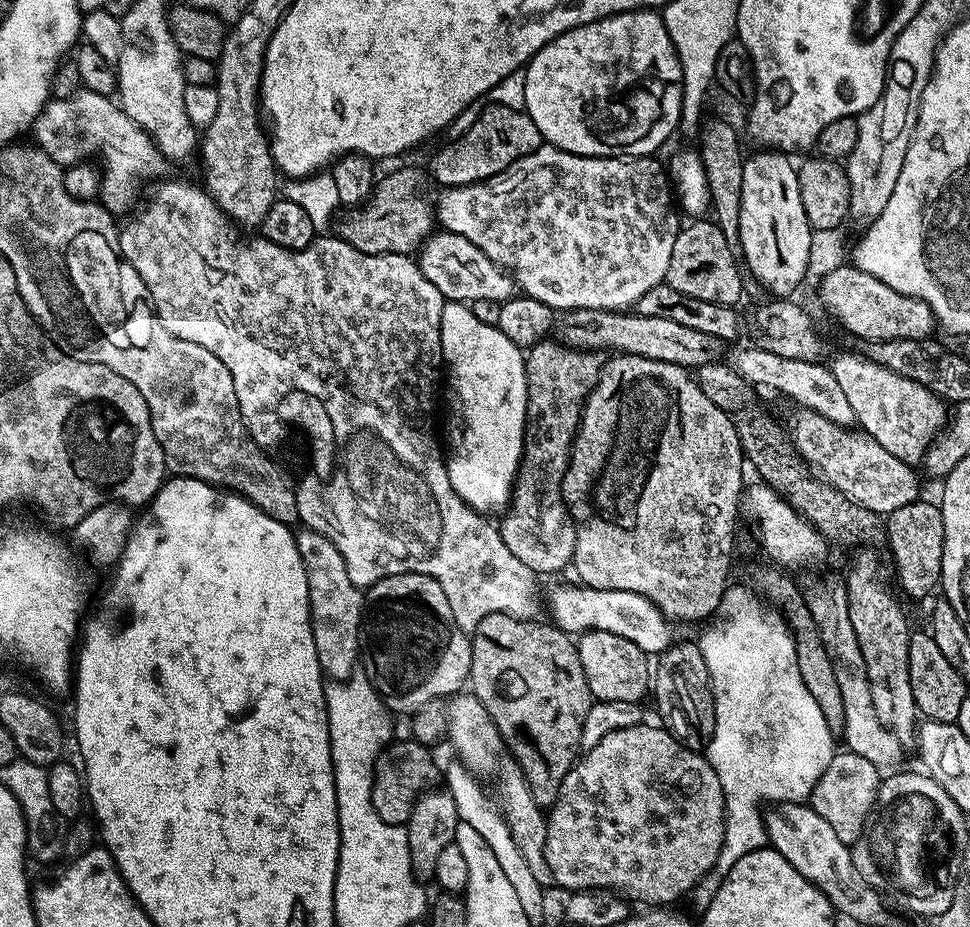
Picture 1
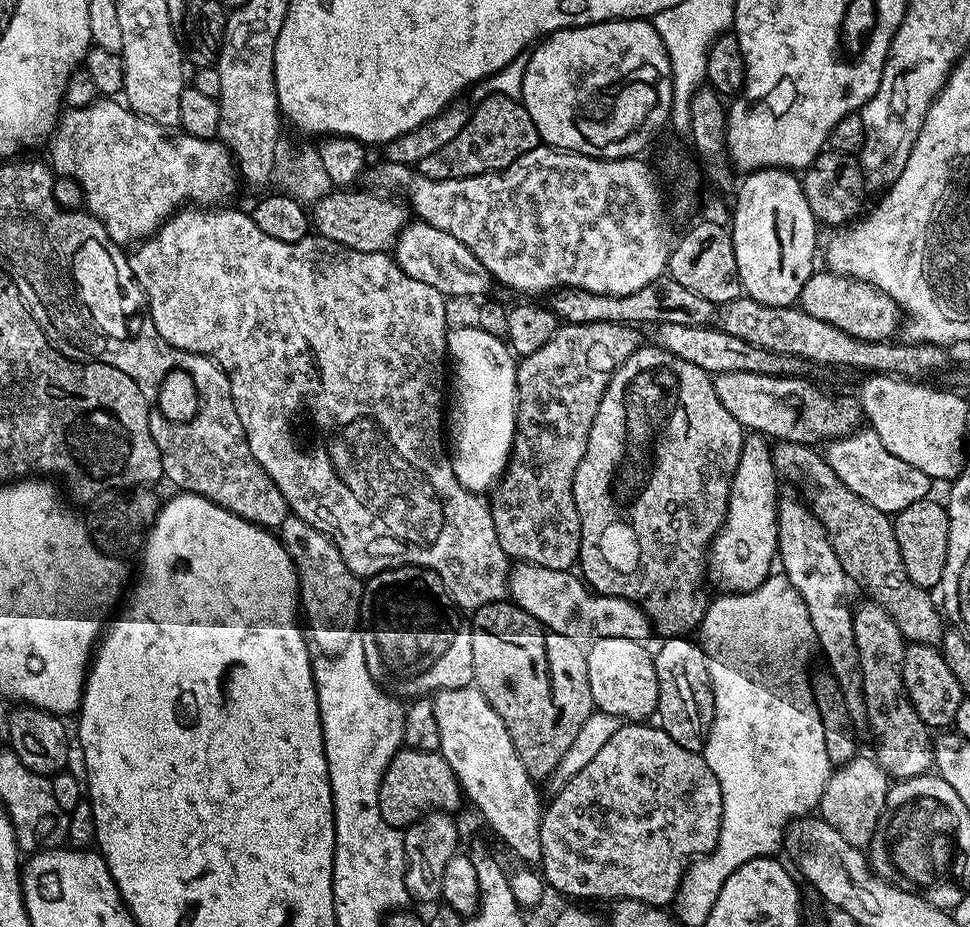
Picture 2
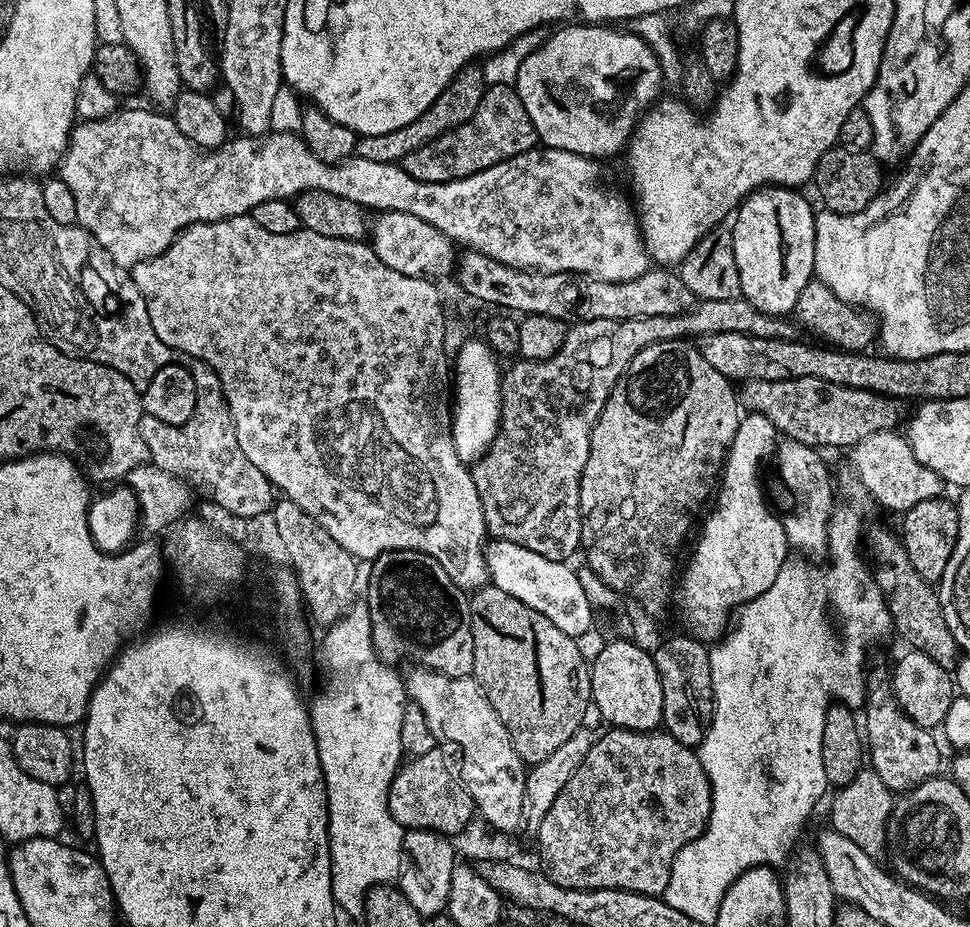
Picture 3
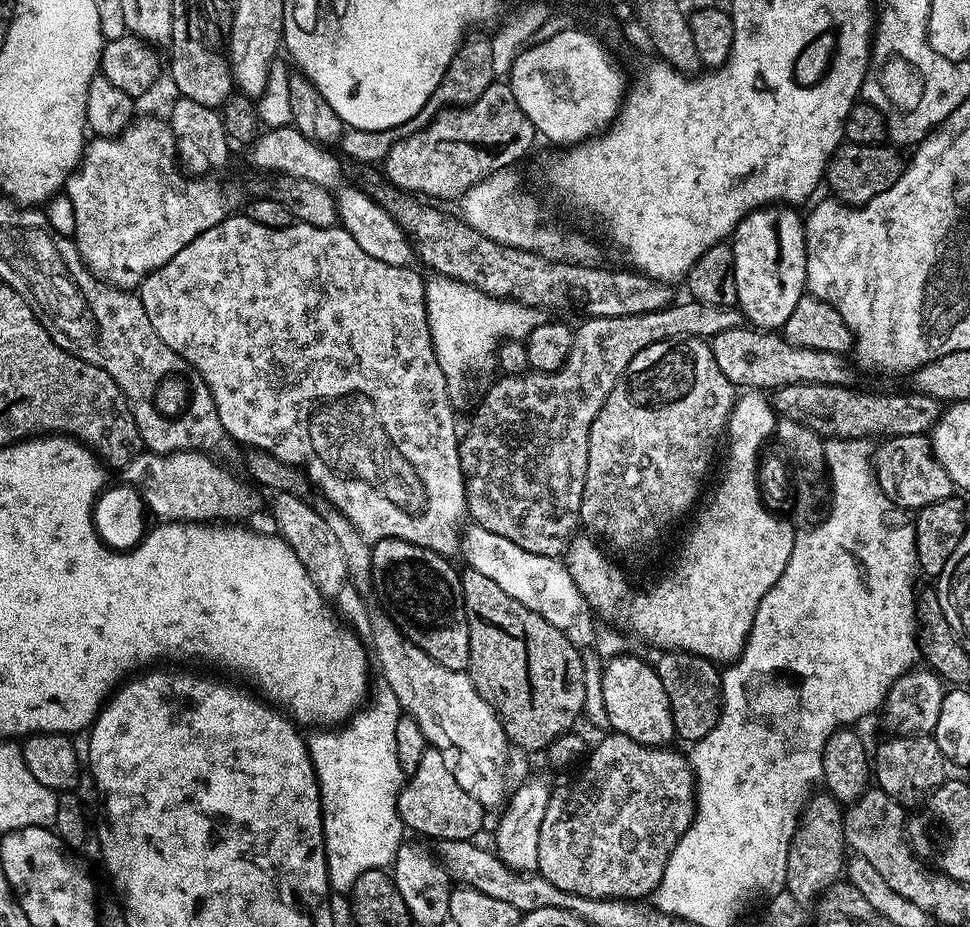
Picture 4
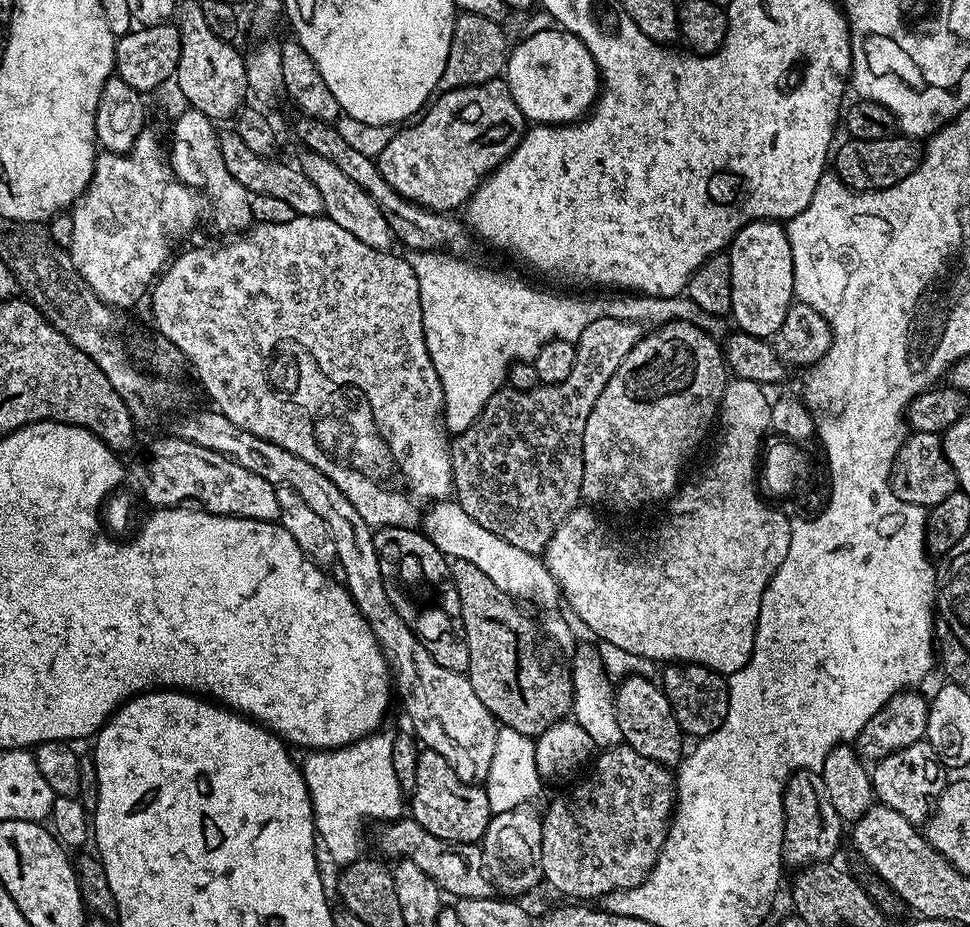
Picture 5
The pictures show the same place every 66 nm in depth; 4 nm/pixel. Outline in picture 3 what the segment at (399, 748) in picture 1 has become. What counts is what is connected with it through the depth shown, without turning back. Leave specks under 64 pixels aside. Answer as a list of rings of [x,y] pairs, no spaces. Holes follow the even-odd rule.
[[[437,747],[421,756],[405,759],[401,763],[396,777],[390,782],[388,809],[394,822],[398,822],[406,830],[425,828],[452,838],[472,820],[476,812],[476,803],[460,783],[449,757]]]

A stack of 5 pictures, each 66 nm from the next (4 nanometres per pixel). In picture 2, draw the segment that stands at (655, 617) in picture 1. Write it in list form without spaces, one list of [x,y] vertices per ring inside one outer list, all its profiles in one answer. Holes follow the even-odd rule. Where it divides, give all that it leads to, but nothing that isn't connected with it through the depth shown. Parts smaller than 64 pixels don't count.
[[[524,561],[509,571],[509,595],[513,603],[538,618],[549,631],[564,634],[575,640],[590,634],[600,637],[630,638],[647,641],[650,621],[633,600],[594,593],[573,571],[550,570]]]

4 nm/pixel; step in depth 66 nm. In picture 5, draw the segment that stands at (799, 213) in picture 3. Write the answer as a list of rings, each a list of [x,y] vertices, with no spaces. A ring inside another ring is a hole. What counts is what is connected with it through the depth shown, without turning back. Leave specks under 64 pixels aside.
[[[758,220],[754,223],[748,223],[746,227],[738,232],[728,247],[728,255],[731,258],[731,319],[734,318],[735,327],[752,337],[760,339],[771,339],[776,335],[778,327],[782,326],[782,321],[786,316],[786,310],[793,303],[795,292],[793,290],[793,255],[790,254],[790,244],[788,240],[787,229],[779,221]]]

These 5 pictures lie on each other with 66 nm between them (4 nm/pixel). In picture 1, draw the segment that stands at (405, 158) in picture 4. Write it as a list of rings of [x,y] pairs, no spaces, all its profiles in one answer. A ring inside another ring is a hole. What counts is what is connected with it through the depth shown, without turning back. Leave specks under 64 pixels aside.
[[[489,103],[487,107],[477,114],[476,121],[453,144],[448,144],[433,154],[430,176],[435,183],[437,180],[444,188],[477,184],[480,180],[489,180],[494,174],[506,170],[506,166],[518,158],[540,148],[540,131],[527,112],[494,103]]]

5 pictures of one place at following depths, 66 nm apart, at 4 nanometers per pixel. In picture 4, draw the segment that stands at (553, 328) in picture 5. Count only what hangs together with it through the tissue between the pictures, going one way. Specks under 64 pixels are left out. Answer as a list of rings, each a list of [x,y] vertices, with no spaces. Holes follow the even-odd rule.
[[[439,274],[427,277],[424,285],[424,305],[432,335],[434,354],[442,374],[446,374],[448,391],[460,398],[468,371],[493,359],[496,349],[505,340],[523,341],[534,326],[542,323],[541,309],[521,304],[516,300],[491,296],[474,285]]]

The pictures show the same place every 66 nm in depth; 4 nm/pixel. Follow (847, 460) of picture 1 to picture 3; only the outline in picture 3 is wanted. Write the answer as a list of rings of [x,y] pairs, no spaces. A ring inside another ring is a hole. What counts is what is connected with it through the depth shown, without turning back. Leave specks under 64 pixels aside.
[[[889,430],[870,434],[862,438],[850,449],[852,468],[860,479],[860,484],[881,504],[892,512],[903,514],[910,506],[918,506],[918,502],[926,502],[930,498],[941,495],[946,485],[930,466],[922,466],[918,458],[914,458],[914,450],[908,445],[899,431]]]

